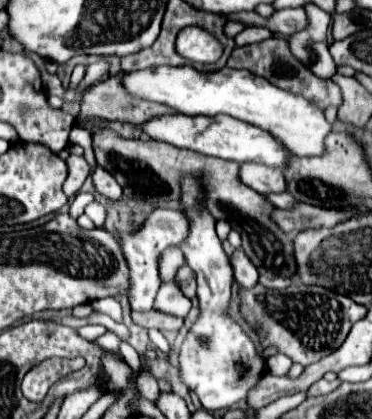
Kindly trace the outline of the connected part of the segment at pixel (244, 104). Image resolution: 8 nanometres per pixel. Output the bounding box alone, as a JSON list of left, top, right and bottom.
[122,65,332,157]

